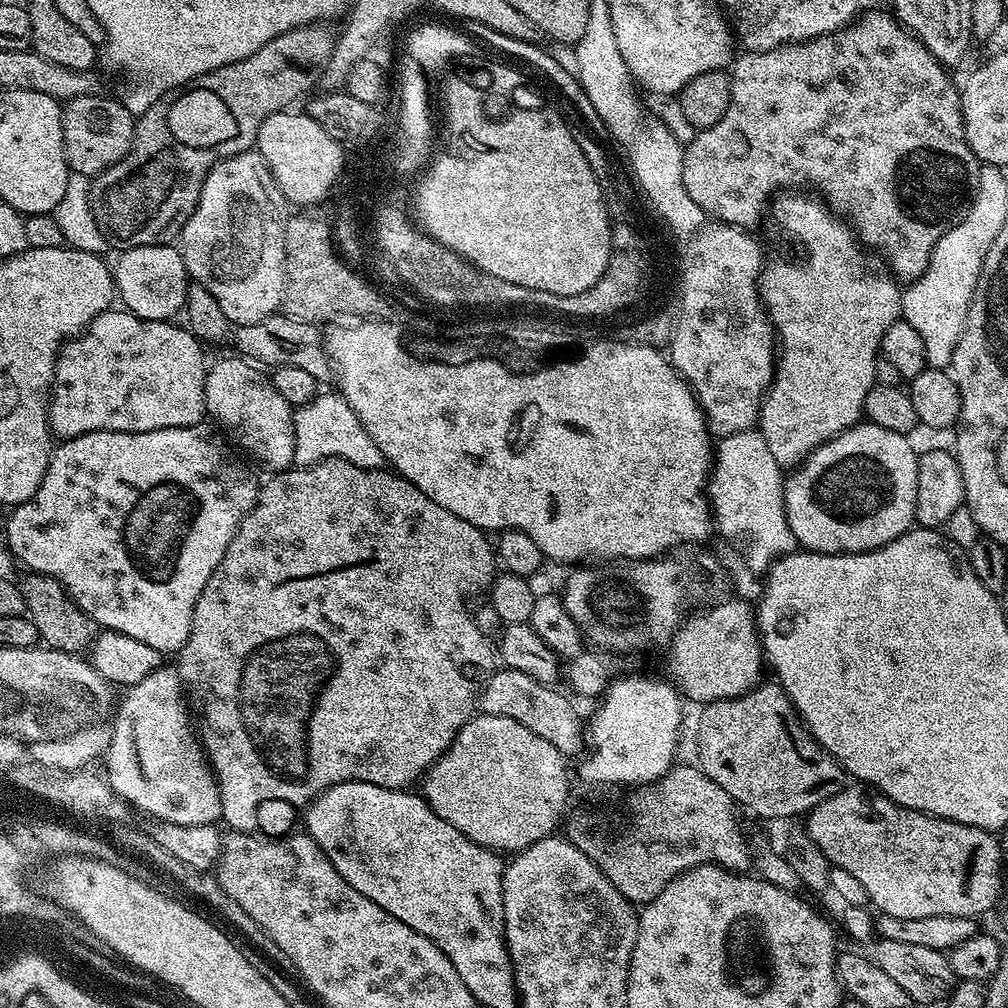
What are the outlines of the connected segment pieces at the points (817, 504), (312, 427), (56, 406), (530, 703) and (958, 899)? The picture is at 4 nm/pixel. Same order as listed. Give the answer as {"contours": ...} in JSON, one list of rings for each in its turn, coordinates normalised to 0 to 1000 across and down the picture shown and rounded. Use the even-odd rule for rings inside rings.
{"contours":[[[[854,419],[809,444],[778,477],[780,514],[791,541],[815,550],[866,548],[906,523],[911,494],[911,448],[905,445],[903,438],[887,427]]],[[[332,388],[315,391],[307,401],[297,402],[293,406],[292,419],[292,454],[294,460],[313,460],[323,454],[339,454],[351,458],[356,464],[377,464],[382,459],[381,451],[367,431],[359,423],[355,411],[347,407],[341,394]]],[[[108,308],[101,311],[97,315],[93,315],[88,319],[87,324],[84,328],[80,329],[77,333],[72,333],[70,337],[66,338],[61,344],[60,352],[56,354],[56,376],[53,377],[50,386],[50,392],[48,395],[48,422],[52,424],[53,434],[59,435],[60,437],[72,437],[75,433],[80,433],[81,431],[89,431],[90,429],[148,429],[149,427],[161,427],[162,425],[192,425],[199,420],[198,416],[203,416],[204,406],[202,403],[202,375],[204,372],[204,360],[202,361],[202,349],[203,346],[200,344],[199,338],[195,337],[193,333],[190,332],[189,328],[186,324],[174,325],[171,319],[166,317],[139,317],[138,314],[134,313],[133,311],[126,308]]],[[[500,661],[489,666],[477,683],[474,702],[481,710],[501,710],[518,716],[522,724],[530,724],[534,732],[542,732],[561,752],[574,751],[581,742],[581,718],[575,715],[571,702],[555,687],[555,682],[539,679],[518,665]],[[576,745],[576,746],[575,746]],[[575,746],[575,747],[574,747]]],[[[838,780],[831,788],[812,796],[812,800],[801,807],[800,813],[801,832],[819,847],[824,860],[839,863],[855,875],[864,900],[870,906],[896,913],[928,909],[968,911],[971,905],[989,896],[994,872],[992,834],[983,825],[896,802],[864,780]]]]}

